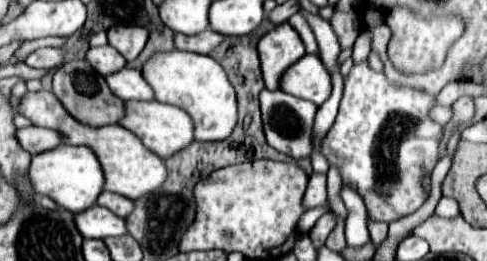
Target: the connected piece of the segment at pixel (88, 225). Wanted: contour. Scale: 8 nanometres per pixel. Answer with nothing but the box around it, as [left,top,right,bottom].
[74,205,128,239]

